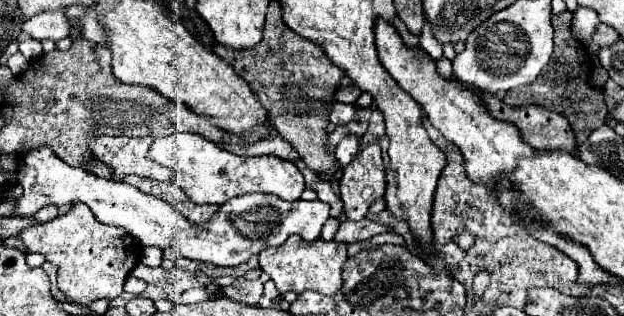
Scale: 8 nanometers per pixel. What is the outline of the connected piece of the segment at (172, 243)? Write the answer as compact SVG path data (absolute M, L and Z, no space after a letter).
M48 145L36 147L34 151L28 151L24 155L20 181L24 193L18 199L18 217L32 217L44 205L66 205L82 201L90 207L100 223L126 229L146 247L178 247L188 259L208 261L222 267L236 267L240 263L246 263L248 257L258 255L266 247L282 245L294 233L306 241L314 241L320 237L320 229L330 217L330 205L322 203L320 199L284 201L266 193L246 193L220 205L210 223L206 221L202 225L196 225L190 223L174 207L166 205L162 199L146 195L132 185L100 179L80 167L70 167L60 157L56 157Z

